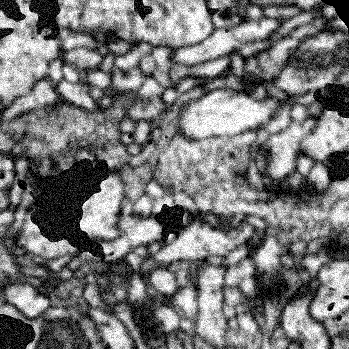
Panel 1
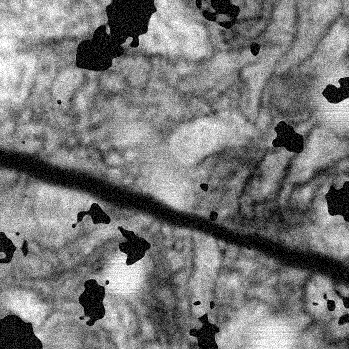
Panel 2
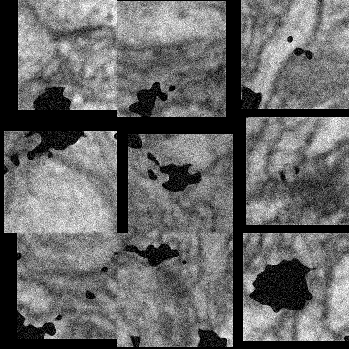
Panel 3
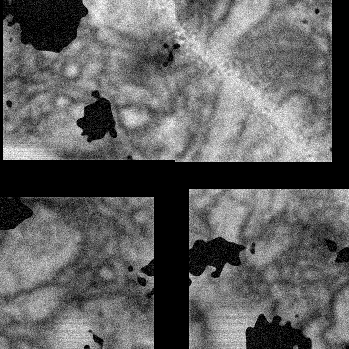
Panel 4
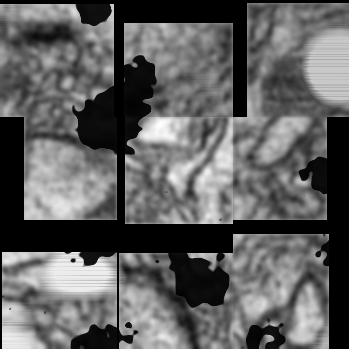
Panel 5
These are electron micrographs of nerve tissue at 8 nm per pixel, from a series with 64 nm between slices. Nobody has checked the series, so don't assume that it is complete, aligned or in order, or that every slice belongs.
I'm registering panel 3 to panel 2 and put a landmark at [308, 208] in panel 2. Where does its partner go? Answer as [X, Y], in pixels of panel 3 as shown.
[334, 171]

